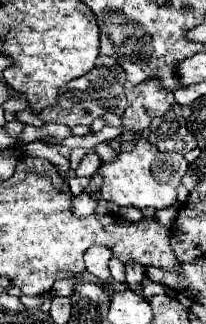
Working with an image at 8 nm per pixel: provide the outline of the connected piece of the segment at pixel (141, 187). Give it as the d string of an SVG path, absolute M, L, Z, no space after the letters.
M138 139L134 149L124 151L122 147L116 147L116 159L106 163L100 161L98 167L98 175L102 177L102 187L98 191L100 199L106 201L114 201L120 207L156 207L156 209L164 209L170 205L176 205L176 187L180 185L182 175L188 169L188 161L180 155L180 153L160 153L156 149L156 145L152 145L146 139Z

